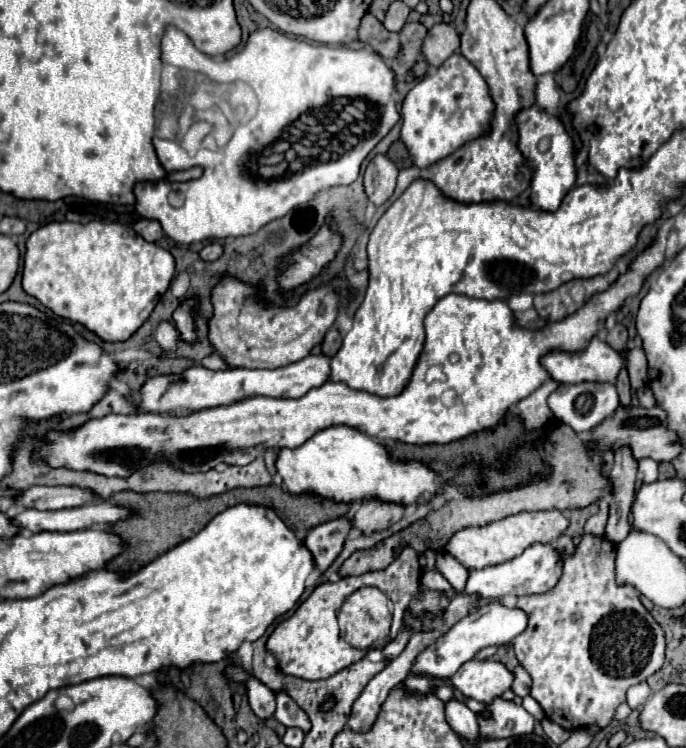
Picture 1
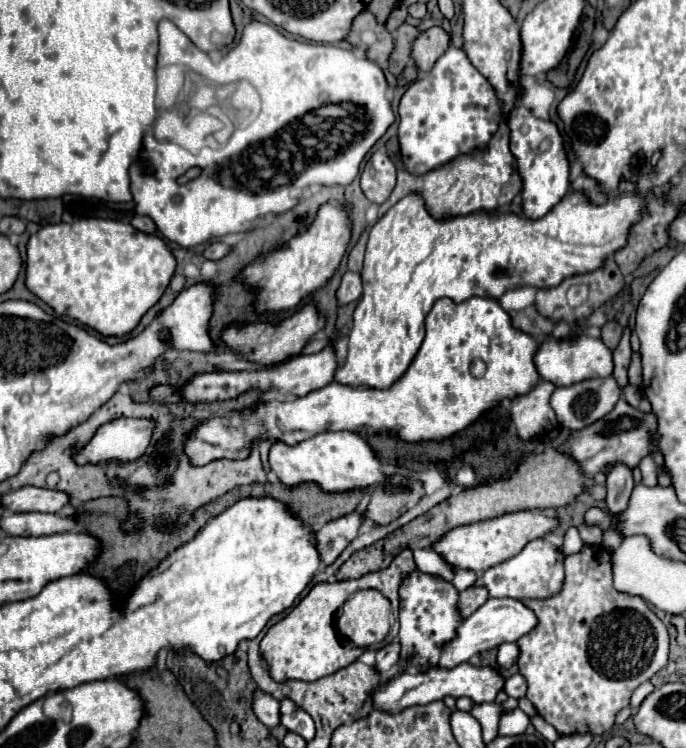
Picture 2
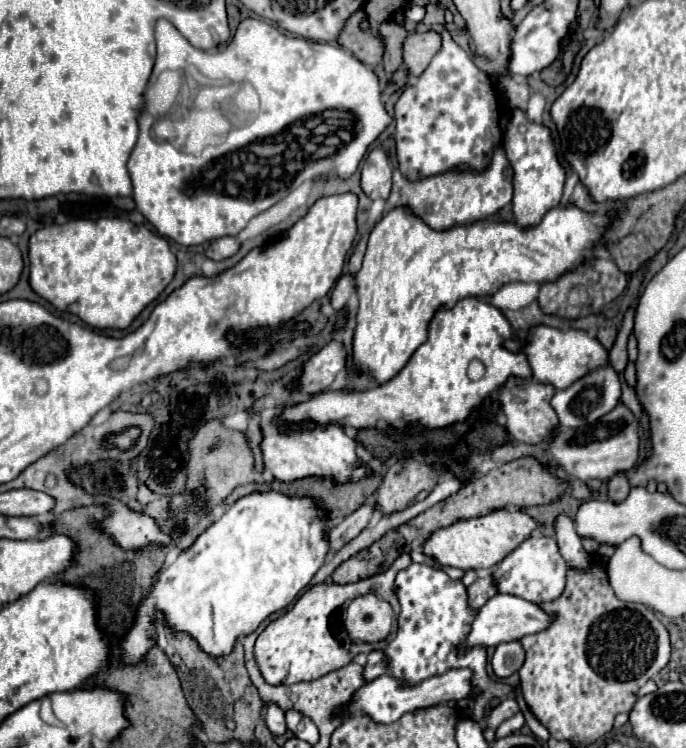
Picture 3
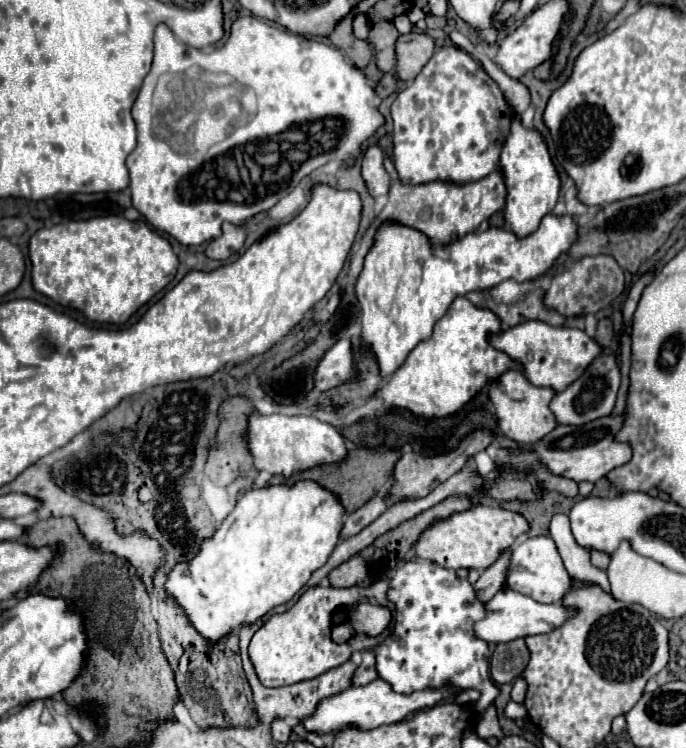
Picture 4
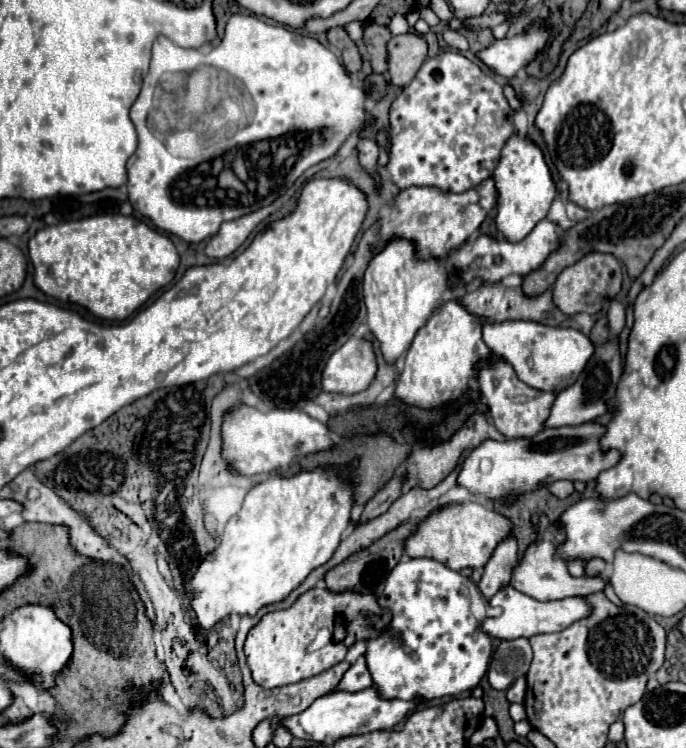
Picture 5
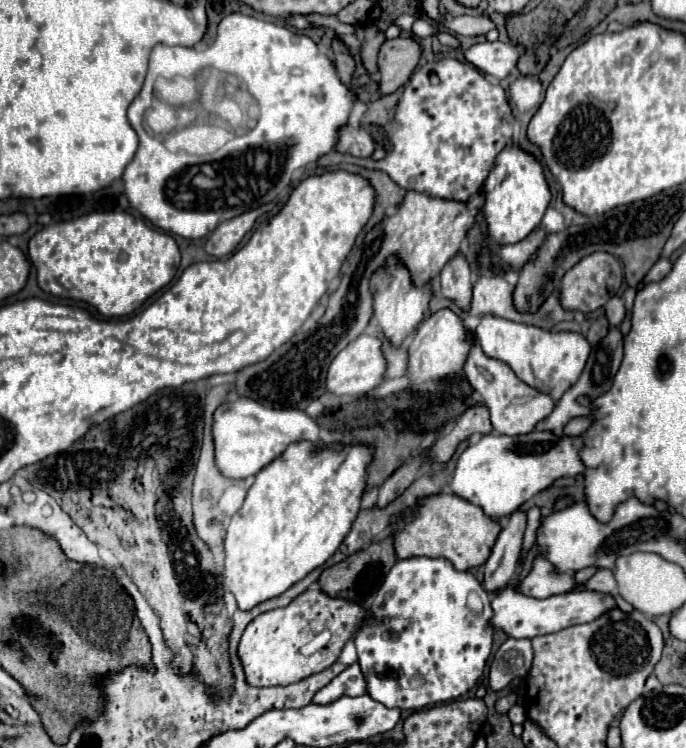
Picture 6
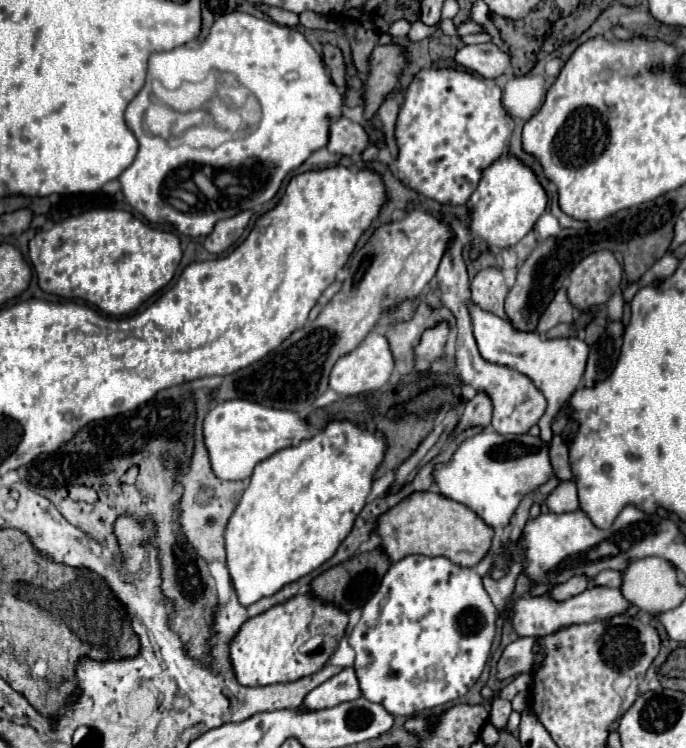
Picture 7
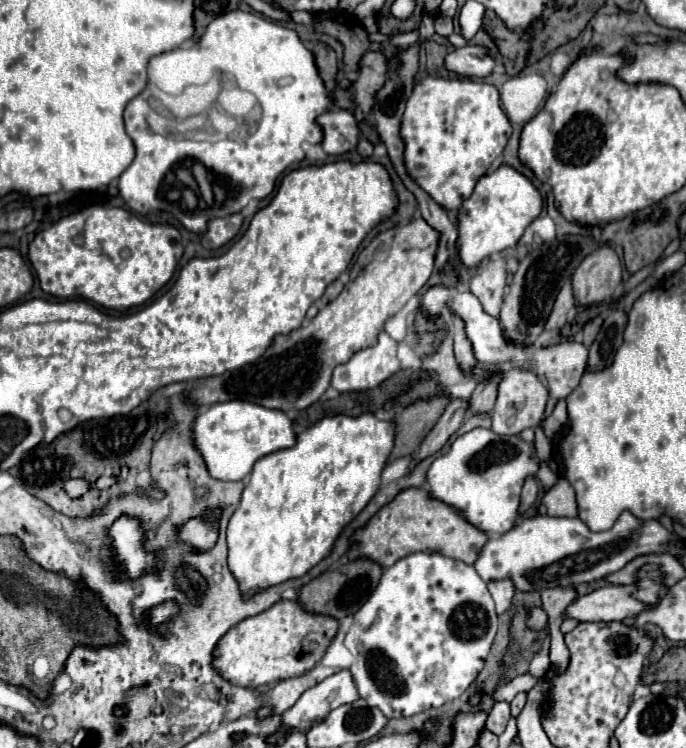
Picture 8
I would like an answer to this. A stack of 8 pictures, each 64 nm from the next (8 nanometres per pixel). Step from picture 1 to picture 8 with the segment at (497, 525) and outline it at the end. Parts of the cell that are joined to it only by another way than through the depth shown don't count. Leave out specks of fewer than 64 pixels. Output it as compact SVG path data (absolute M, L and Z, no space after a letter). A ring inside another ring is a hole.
M408 488L400 492L390 504L380 508L376 516L352 536L352 548L348 552L350 558L360 556L360 552L372 560L376 560L382 568L390 568L396 560L414 554L442 554L464 564L474 564L476 556L480 556L480 548L488 542L488 534L480 532L480 528L472 528L456 508L444 504L440 500L432 500L430 488Z

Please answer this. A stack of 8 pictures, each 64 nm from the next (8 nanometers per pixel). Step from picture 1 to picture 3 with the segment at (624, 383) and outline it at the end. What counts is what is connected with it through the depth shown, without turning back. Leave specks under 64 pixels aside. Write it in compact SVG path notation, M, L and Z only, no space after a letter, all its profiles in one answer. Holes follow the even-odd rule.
M630 308L624 316L624 322L622 322L622 328L618 332L618 338L610 350L610 366L622 374L626 364L628 364L628 352L626 352L626 342L628 342L628 336L632 334L632 324L634 324L634 310Z

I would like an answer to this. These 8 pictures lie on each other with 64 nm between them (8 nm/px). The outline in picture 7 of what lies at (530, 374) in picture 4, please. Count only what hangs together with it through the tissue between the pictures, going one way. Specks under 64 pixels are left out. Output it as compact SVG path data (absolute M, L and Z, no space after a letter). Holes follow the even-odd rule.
M476 304L470 306L474 336L480 348L480 354L488 362L510 366L512 370L528 376L536 388L548 398L548 408L544 416L540 418L540 438L550 442L552 440L552 420L558 414L560 406L568 400L568 394L574 394L574 390L582 384L584 366L588 360L588 344L580 338L544 338L538 332L516 332L508 320L498 318L496 314L480 310Z

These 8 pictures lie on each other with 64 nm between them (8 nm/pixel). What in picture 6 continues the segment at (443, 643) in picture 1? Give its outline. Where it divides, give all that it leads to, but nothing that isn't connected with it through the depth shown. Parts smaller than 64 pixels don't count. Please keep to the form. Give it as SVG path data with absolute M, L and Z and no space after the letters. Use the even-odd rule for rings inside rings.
M510 582L506 588L502 588L500 592L492 596L492 606L498 606L498 610L494 612L494 618L490 620L492 628L502 630L510 638L534 638L540 634L552 634L552 632L564 630L574 624L592 622L600 614L612 610L616 604L608 594L598 594L598 592L588 592L588 590L568 592L560 596L550 596L546 600L538 600L538 598L524 596L522 592L516 590L516 584Z

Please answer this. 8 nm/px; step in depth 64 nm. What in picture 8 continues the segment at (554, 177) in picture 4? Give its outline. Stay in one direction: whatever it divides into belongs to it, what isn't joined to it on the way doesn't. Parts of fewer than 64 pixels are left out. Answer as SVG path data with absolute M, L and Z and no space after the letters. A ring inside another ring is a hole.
M502 164L494 172L484 174L472 196L462 204L460 208L460 238L458 238L458 254L464 266L476 266L482 262L482 258L502 252L506 248L512 248L518 244L526 228L536 220L542 212L542 194L532 184L530 178L526 178L516 168Z

